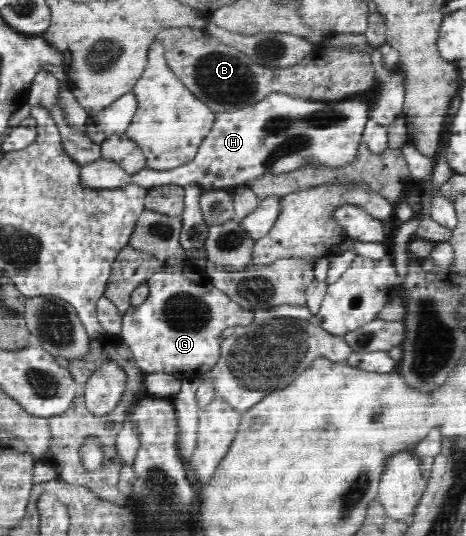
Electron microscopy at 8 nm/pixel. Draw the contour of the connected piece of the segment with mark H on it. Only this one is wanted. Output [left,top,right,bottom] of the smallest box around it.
[80,92,369,193]

